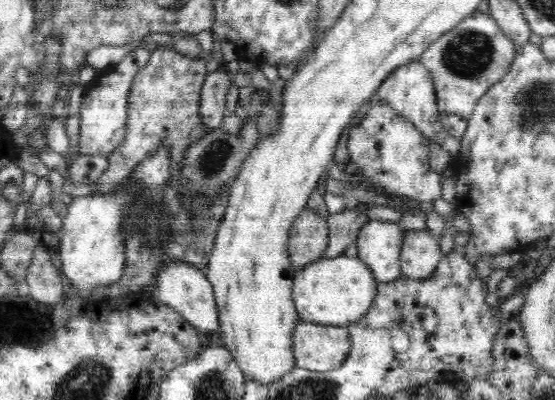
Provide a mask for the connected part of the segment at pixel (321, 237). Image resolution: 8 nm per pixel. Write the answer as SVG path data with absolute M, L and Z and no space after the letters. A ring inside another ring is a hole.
M307 207L294 221L289 236L286 250L296 270L318 261L328 248L329 229L326 219Z

